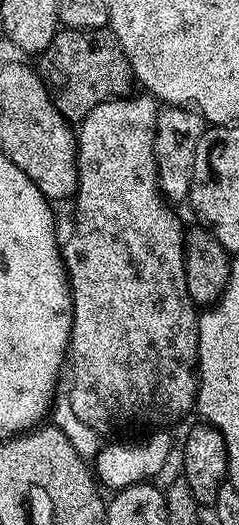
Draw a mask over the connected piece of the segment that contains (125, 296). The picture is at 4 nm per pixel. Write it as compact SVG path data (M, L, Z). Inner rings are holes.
M128 94L128 95L126 95L126 96L124 96L124 97L122 97L122 98L116 98L116 99L114 99L114 100L106 100L106 101L105 101L105 102L101 102L101 103L100 103L100 104L99 104L99 105L98 105L98 106L97 106L97 107L95 107L95 108L94 108L94 110L93 110L93 111L92 111L92 112L91 112L91 113L90 113L90 114L88 114L88 116L87 116L87 117L86 117L86 118L84 118L84 119L83 119L83 121L82 121L82 122L81 122L81 123L80 123L80 124L79 124L79 125L78 125L78 128L77 128L77 155L78 155L78 158L79 158L79 186L78 186L78 189L77 189L77 191L76 191L76 193L75 193L75 195L74 195L74 197L73 197L73 205L74 205L74 204L75 204L75 233L73 233L73 234L72 234L72 236L71 236L71 237L69 237L69 238L68 238L68 240L67 240L67 244L66 244L66 240L65 240L65 243L64 243L64 244L63 244L63 245L62 245L62 248L61 248L61 255L62 255L62 258L63 258L63 267L64 267L64 268L66 268L66 270L67 270L67 282L68 282L68 284L70 284L70 286L71 286L71 314L72 314L72 317L71 317L71 342L70 342L70 345L69 345L69 370L70 370L70 366L71 366L71 389L69 389L69 395L70 395L70 397L71 397L71 405L72 405L72 406L73 406L73 414L77 414L77 418L78 418L78 419L79 419L79 420L80 420L80 421L81 421L81 422L85 422L85 426L89 426L89 427L90 427L90 428L94 428L94 429L95 429L95 431L96 431L96 432L98 432L98 433L100 433L100 434L106 434L106 432L107 432L107 431L109 431L109 430L110 430L110 428L135 428L135 427L137 427L137 426L138 426L138 424L140 424L140 426L141 426L141 427L143 427L143 428L151 428L151 429L147 429L147 430L159 430L159 429L162 429L162 428L163 428L163 427L164 427L164 426L171 426L171 425L167 425L167 424L175 424L175 423L177 423L177 422L178 422L178 420L179 420L179 419L181 419L181 418L182 418L182 416L187 416L187 415L189 415L189 414L190 414L190 412L193 412L193 409L194 409L194 408L195 408L195 396L196 396L196 394L198 394L198 393L199 393L199 369L198 369L198 366L199 366L199 316L198 316L198 315L197 315L197 308L196 308L196 305L194 305L194 304L192 304L192 303L191 303L191 299L190 299L190 298L189 298L189 290L188 290L188 289L187 289L187 287L186 287L186 286L185 286L185 258L184 258L184 257L183 257L183 237L184 237L184 235L185 235L185 224L182 224L182 222L181 222L181 221L179 221L179 220L178 220L178 218L177 218L177 217L175 217L175 216L174 216L174 214L173 214L173 213L171 213L171 212L174 212L174 211L172 211L172 209L171 209L171 208L170 208L170 207L168 207L168 205L167 205L167 204L166 204L166 203L165 203L165 201L164 201L164 199L163 199L163 197L162 197L162 195L161 195L161 193L160 193L160 190L159 190L159 179L158 179L158 178L157 178L157 162L156 162L156 161L155 161L155 119L156 119L156 118L157 118L157 114L158 114L158 113L159 113L159 108L158 108L158 107L157 107L157 101L156 101L156 99L155 99L155 97L154 97L154 96L152 96L152 95L150 95L150 94L139 94L139 95L143 95L143 96L135 96L135 95L136 95L136 94Z

